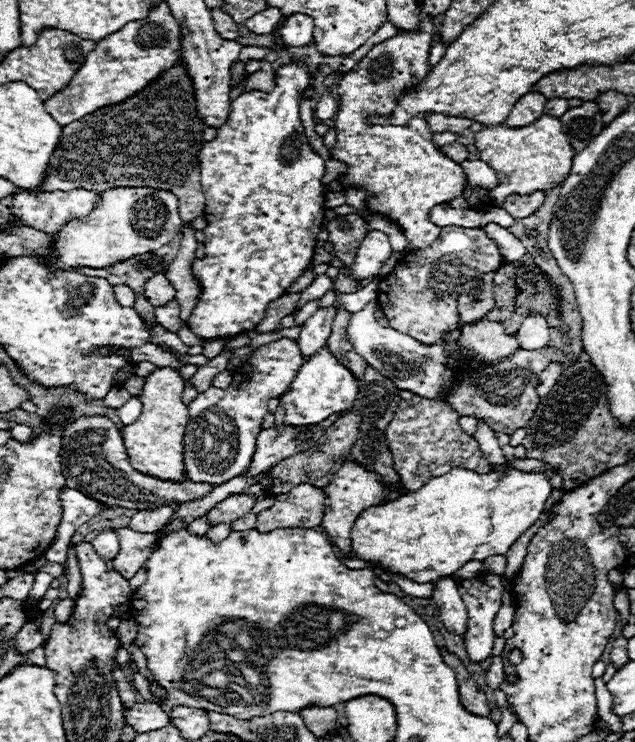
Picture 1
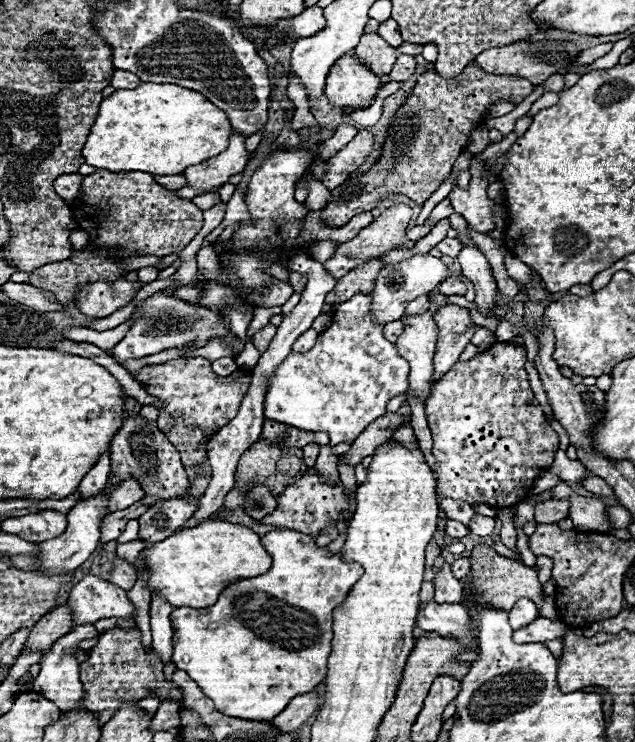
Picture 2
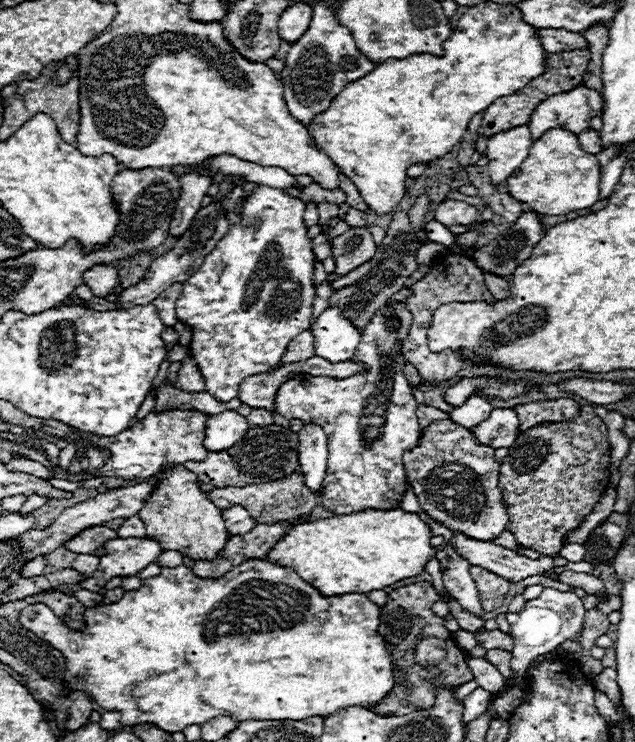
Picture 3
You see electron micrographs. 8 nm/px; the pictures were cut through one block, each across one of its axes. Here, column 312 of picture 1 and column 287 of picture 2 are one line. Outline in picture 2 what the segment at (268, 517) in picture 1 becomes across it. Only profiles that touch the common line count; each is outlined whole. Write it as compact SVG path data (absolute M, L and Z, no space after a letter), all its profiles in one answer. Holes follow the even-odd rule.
M310 468L298 482L286 486L286 490L278 496L278 506L276 510L262 520L262 524L272 524L272 526L284 526L296 532L306 532L310 536L316 536L324 528L330 528L338 524L338 520L350 520L352 512L356 508L356 502L352 496L346 494L346 488L338 480L334 486L326 484L320 480L318 472Z

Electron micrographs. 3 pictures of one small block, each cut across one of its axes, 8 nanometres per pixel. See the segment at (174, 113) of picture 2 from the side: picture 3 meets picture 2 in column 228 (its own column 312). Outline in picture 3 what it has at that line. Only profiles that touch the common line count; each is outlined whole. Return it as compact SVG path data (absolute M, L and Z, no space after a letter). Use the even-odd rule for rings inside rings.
M482 2L468 8L468 12L452 28L452 36L442 44L444 56L416 54L406 60L386 60L368 76L346 84L346 88L332 100L324 114L318 114L308 132L314 142L334 160L348 178L358 186L364 202L376 216L392 212L404 196L404 172L416 162L432 162L442 158L456 146L468 130L470 120L486 110L496 98L510 96L524 88L530 80L546 70L546 50L540 44L536 28L522 20L514 4L500 6Z

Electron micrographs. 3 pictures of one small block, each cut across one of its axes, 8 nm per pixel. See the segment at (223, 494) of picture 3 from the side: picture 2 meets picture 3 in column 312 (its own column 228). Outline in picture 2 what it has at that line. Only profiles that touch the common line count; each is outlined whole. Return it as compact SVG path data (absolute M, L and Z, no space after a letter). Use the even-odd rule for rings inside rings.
M260 438L258 442L254 442L250 446L250 450L246 450L236 466L236 484L230 490L230 494L226 494L224 498L224 506L226 508L242 508L242 496L246 492L246 488L250 486L248 482L268 482L272 476L276 476L276 460L284 454L284 450L274 444L270 444L270 440Z

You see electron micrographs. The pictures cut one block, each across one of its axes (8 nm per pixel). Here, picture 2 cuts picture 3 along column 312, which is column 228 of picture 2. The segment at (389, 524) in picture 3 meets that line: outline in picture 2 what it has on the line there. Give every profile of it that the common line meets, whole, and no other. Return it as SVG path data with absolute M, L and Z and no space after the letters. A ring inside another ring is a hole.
M206 520L196 528L186 528L180 534L146 548L144 558L150 568L148 588L152 594L160 592L174 608L208 608L234 580L262 576L272 568L272 558L254 530L222 520Z

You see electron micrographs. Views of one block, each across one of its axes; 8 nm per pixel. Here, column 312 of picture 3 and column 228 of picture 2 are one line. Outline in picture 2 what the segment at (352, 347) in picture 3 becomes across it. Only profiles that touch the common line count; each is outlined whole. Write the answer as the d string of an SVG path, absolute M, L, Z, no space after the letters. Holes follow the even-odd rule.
M154 292L144 302L140 302L134 312L140 312L140 318L128 328L126 336L120 340L120 344L114 346L114 358L126 360L126 358L144 358L170 348L184 348L184 346L196 346L204 348L212 338L226 338L232 334L230 324L222 320L218 312L212 312L204 306L184 302L176 298L174 294Z

